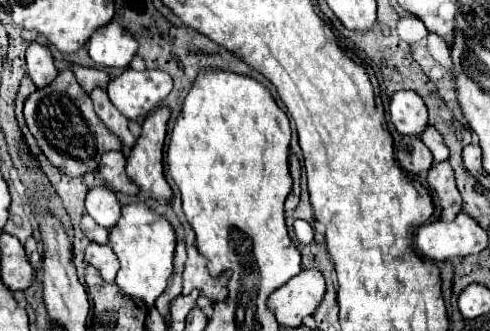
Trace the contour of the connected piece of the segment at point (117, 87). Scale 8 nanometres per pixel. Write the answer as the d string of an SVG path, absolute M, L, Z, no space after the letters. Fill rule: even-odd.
M125 70L109 82L107 94L113 106L127 118L139 120L153 112L173 90L173 80L161 70Z

